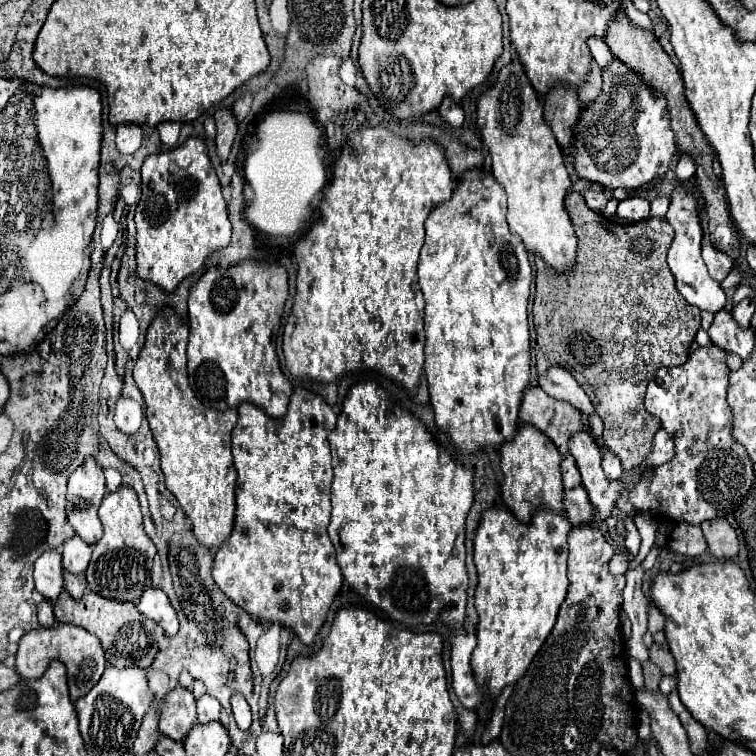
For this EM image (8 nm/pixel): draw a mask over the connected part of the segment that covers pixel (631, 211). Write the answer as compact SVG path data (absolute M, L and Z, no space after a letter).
M627 197L619 203L617 207L617 215L621 219L629 219L629 221L643 221L649 219L649 203L641 197Z

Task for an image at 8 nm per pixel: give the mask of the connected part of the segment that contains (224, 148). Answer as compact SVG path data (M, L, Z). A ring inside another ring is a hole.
M217 107L213 115L215 115L215 123L217 123L217 137L215 137L217 155L221 161L227 161L233 139L237 135L237 121L235 121L235 115L231 113L231 109L225 109L225 107Z

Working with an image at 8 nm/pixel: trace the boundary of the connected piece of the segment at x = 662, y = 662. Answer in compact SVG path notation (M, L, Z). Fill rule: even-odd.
M653 643L649 647L649 657L661 669L663 675L675 675L675 659L673 659L673 655L671 655L671 651L669 651L667 645Z

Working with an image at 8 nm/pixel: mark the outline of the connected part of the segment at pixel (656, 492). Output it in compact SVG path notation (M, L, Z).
M715 345L699 347L689 359L679 367L661 367L657 375L649 381L645 395L645 409L651 415L657 415L663 423L663 429L675 439L675 459L657 467L651 475L643 477L629 489L629 501L637 511L649 511L657 521L685 521L701 525L705 519L727 517L737 509L737 503L745 497L753 483L753 463L745 449L739 443L733 443L729 431L729 407L725 403L727 395L727 353Z

